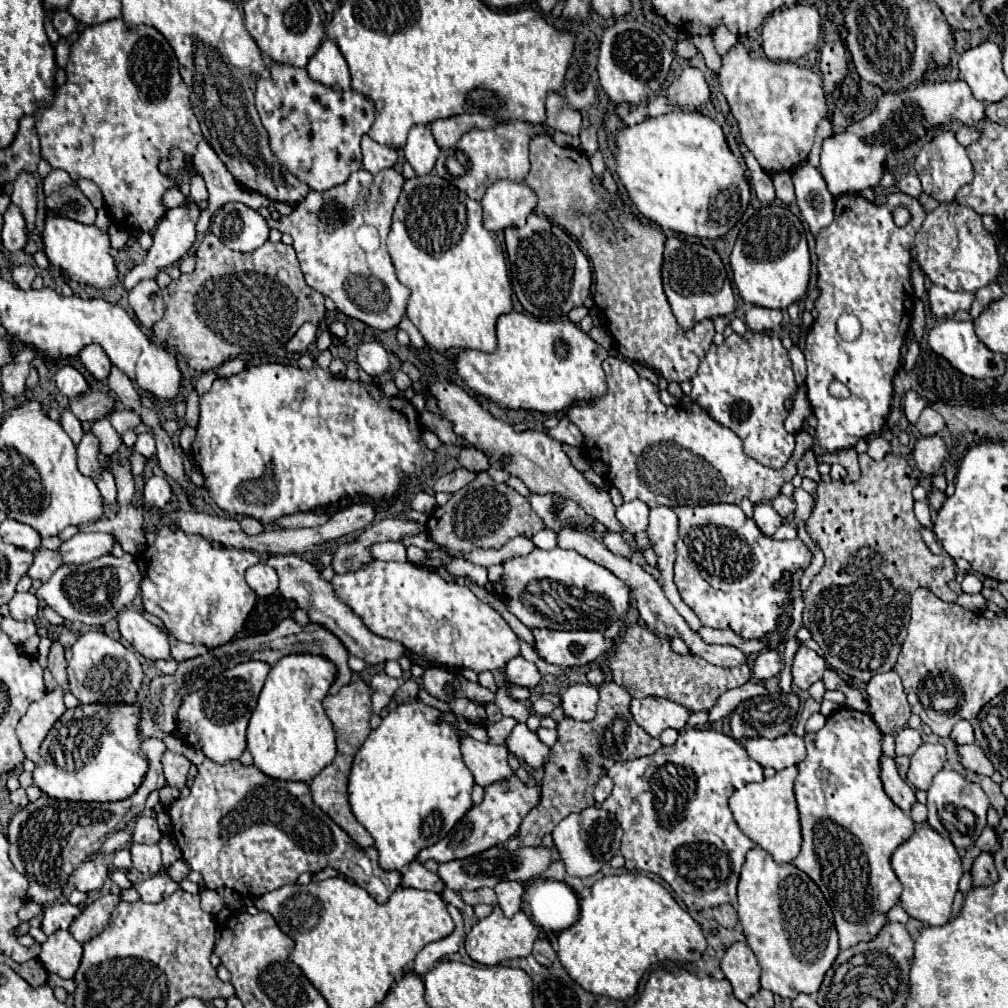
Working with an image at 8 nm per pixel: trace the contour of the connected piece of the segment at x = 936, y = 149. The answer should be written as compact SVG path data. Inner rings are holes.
M941 130L931 142L927 142L915 160L917 176L923 184L923 192L933 196L937 202L953 202L961 186L973 180L973 166L965 148L957 142L953 130Z

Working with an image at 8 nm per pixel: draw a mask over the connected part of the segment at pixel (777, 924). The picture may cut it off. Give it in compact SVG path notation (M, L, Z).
M751 848L741 868L737 916L749 948L761 966L761 988L793 1000L799 992L815 994L839 954L833 912L813 880L793 864L777 864L763 848Z

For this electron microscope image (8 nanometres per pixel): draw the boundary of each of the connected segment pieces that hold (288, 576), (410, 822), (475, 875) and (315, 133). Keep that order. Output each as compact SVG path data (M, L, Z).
M287 554L287 556L271 556L267 560L269 566L273 566L279 574L279 592L289 598L289 600L295 600L299 608L305 608L309 612L309 620L311 622L317 622L317 624L323 624L325 628L329 628L333 634L337 634L341 638L341 642L345 644L345 648L365 660L367 664L383 664L383 662L389 662L389 660L399 660L401 656L407 654L407 648L401 644L401 642L395 642L395 640L387 640L387 638L381 638L381 636L375 636L373 632L367 630L367 626L361 622L361 618L357 618L353 614L353 610L349 610L349 606L345 606L335 594L333 594L333 586L331 582L325 582L319 578L319 570L303 560L301 556L297 554Z
M421 700L397 706L383 718L381 726L369 734L353 760L349 776L349 804L357 822L373 836L379 852L379 866L383 870L401 870L413 862L423 848L445 838L465 810L473 806L471 788L475 780L457 746L463 732L445 722L437 724L439 714L439 710L423 704Z
M493 846L493 848L489 848L489 850L481 852L481 854L439 864L437 876L453 892L479 890L483 886L493 888L497 882L503 882L503 880L527 882L527 880L539 876L551 862L553 862L553 850L543 848L543 846L537 846L537 848L517 848L513 852L509 852L505 846Z
M273 64L271 66L271 78L257 78L257 94L255 94L257 110L261 114L261 122L269 132L269 142L273 146L273 152L297 178L309 184L311 190L329 190L337 184L343 184L351 172L357 172L361 168L361 136L369 132L373 120L375 120L375 108L369 102L369 98L353 92L353 90L335 90L327 88L319 82L313 82L305 68L293 68L289 64Z

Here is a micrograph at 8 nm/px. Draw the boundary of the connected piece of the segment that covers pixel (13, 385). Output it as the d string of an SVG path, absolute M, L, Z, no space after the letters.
M31 348L21 350L15 356L13 364L7 364L1 370L1 384L3 392L9 398L17 398L25 388L25 380L29 375L29 362L35 358L35 352Z

